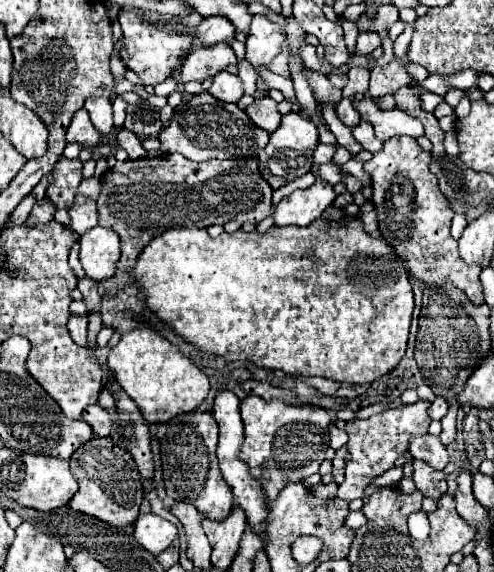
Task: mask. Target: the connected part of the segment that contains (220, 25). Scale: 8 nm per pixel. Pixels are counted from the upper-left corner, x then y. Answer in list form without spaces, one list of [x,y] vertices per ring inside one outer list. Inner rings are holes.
[[[207,17],[197,29],[195,37],[201,45],[217,45],[217,43],[231,43],[235,39],[235,27],[223,17]]]

